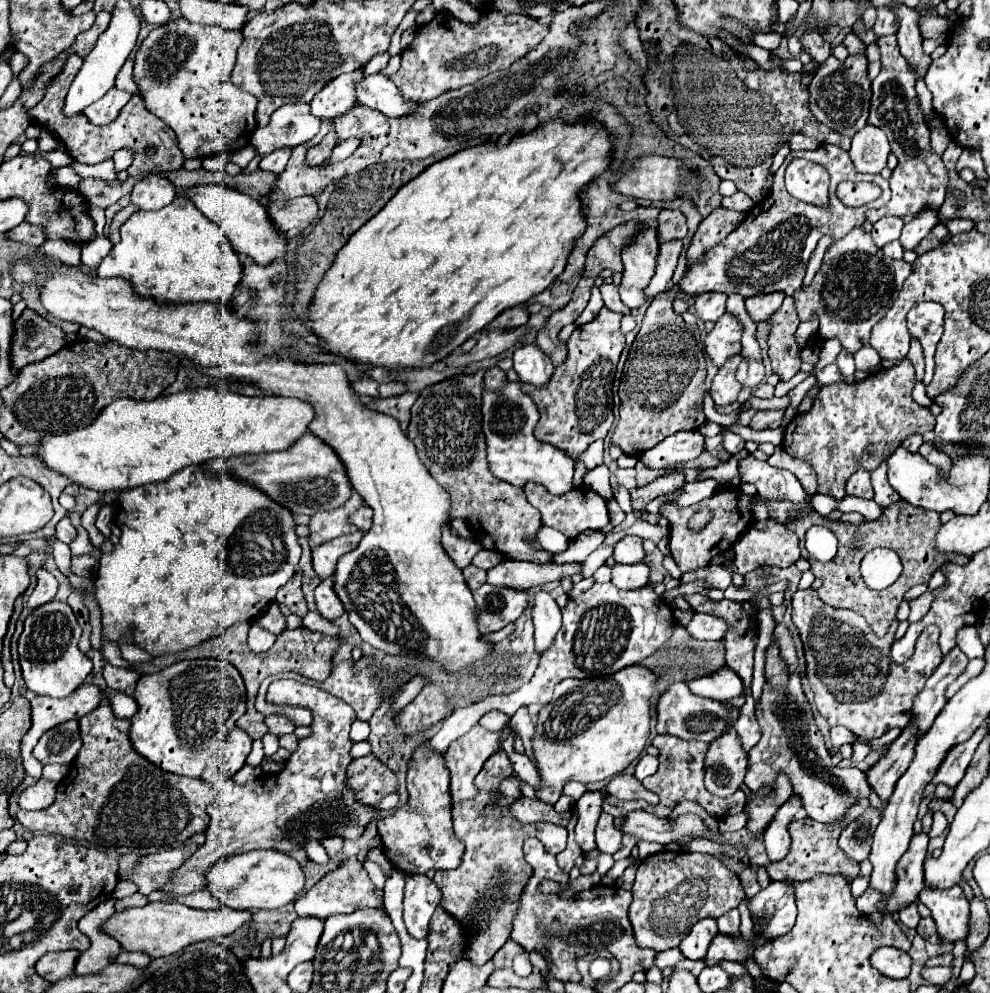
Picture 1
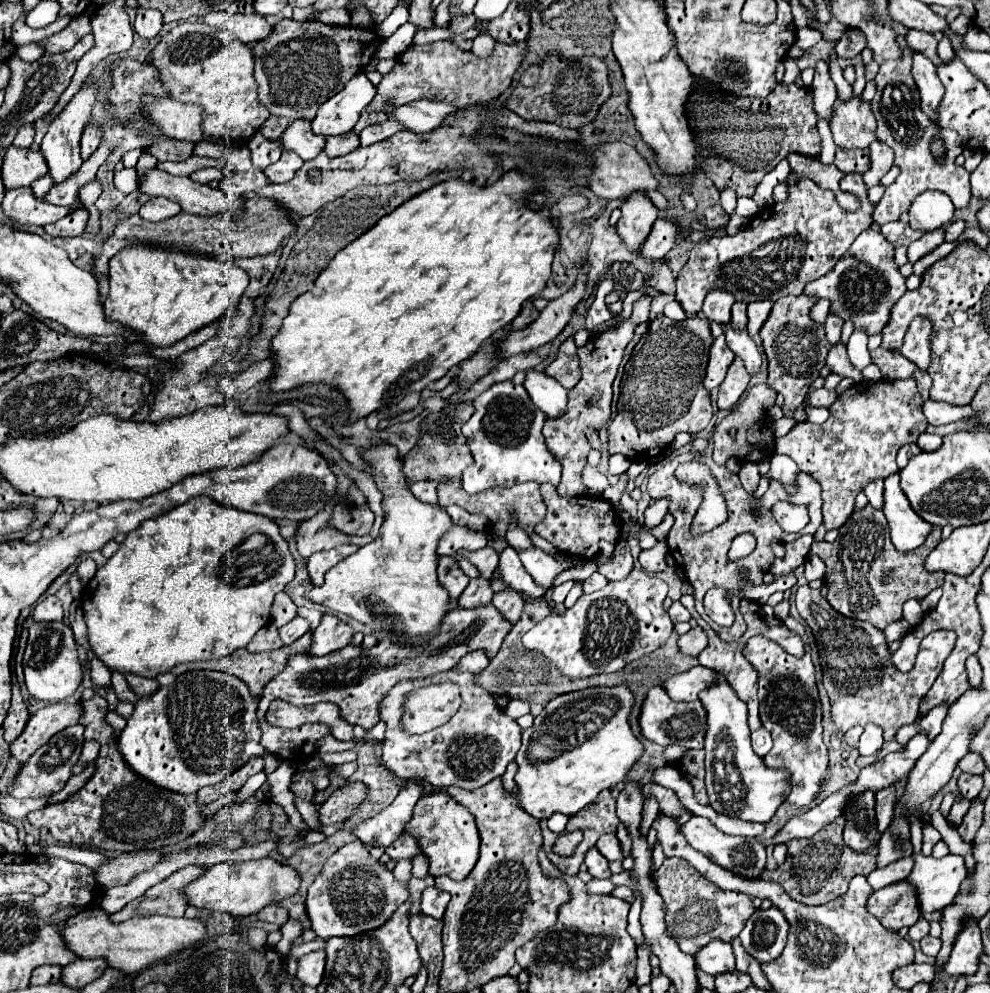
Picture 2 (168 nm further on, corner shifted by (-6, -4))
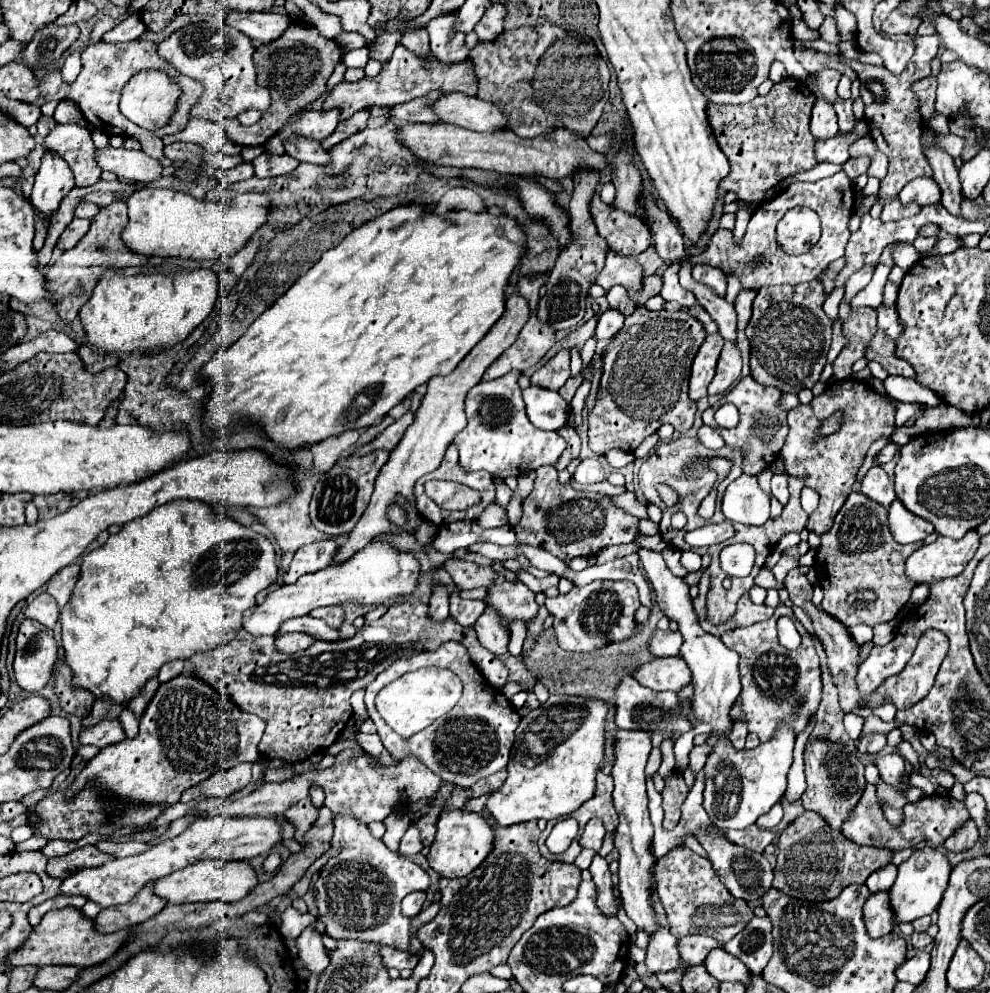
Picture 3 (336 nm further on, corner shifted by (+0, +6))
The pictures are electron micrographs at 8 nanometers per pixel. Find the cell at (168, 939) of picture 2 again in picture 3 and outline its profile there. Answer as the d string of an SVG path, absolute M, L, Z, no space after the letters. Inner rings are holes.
M68 906L62 910L48 912L42 918L42 922L34 926L24 946L8 956L8 962L12 968L24 966L24 964L34 964L38 968L46 964L74 964L80 968L88 968L88 966L96 966L104 962L106 958L114 956L114 952L124 944L124 938L128 938L128 934L132 934L132 928L124 928L112 934L102 934L96 930L96 924L92 918L86 918L82 910ZM50 960L56 960L56 962L50 962Z

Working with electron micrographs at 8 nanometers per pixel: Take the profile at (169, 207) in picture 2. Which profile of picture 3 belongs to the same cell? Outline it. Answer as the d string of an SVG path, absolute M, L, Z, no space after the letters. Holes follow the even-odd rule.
M144 188L128 196L130 222L122 232L124 244L140 254L180 256L180 258L228 258L266 222L268 198L264 194L242 194L232 202L204 202L184 192L164 188Z

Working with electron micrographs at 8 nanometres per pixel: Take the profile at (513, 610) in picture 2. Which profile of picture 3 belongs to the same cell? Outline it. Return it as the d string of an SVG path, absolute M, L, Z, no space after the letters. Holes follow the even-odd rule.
M486 606L484 614L476 620L474 630L478 634L480 644L484 648L488 648L492 654L506 652L508 640L510 640L508 624L506 624L504 616L494 606Z

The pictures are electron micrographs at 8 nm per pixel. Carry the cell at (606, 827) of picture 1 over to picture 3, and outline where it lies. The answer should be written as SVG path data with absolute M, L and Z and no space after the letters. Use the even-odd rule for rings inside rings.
M592 818L592 820L586 824L586 828L584 828L582 836L580 836L582 848L592 848L592 850L598 852L600 846L602 846L604 834L606 834L606 830L604 830L604 826L602 826L602 820Z

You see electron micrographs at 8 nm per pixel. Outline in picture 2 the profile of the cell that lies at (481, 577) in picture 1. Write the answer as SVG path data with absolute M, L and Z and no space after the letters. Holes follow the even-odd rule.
M472 578L468 588L458 598L458 606L460 608L482 608L492 602L492 596L494 596L494 592L492 592L488 580Z

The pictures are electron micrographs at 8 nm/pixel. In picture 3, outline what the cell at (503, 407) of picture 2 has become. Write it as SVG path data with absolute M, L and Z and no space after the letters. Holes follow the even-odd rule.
M512 370L500 378L494 380L482 380L466 394L466 416L468 426L460 430L454 438L454 444L460 452L460 466L466 472L478 472L486 470L494 478L508 478L516 476L516 468L520 472L538 470L540 466L554 464L562 450L566 448L566 442L556 432L546 432L532 422L528 422L522 390L518 386L518 370Z

